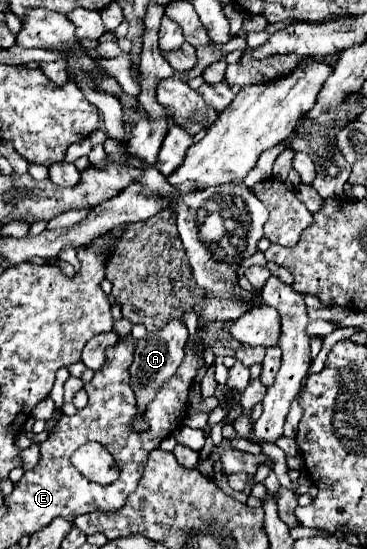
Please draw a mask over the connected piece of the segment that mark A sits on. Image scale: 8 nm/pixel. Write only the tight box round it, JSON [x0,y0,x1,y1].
[129,321,189,409]

